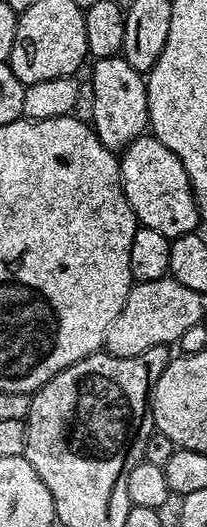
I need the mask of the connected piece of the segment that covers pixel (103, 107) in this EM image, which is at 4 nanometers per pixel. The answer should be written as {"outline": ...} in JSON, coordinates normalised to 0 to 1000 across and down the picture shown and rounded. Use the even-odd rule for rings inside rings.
{"outline":[[[585,102],[502,106],[449,116],[454,142],[430,146],[459,165],[459,216],[444,230],[454,252],[536,285],[604,285],[710,249],[725,218],[715,216],[715,178],[691,139],[657,135]]]}

